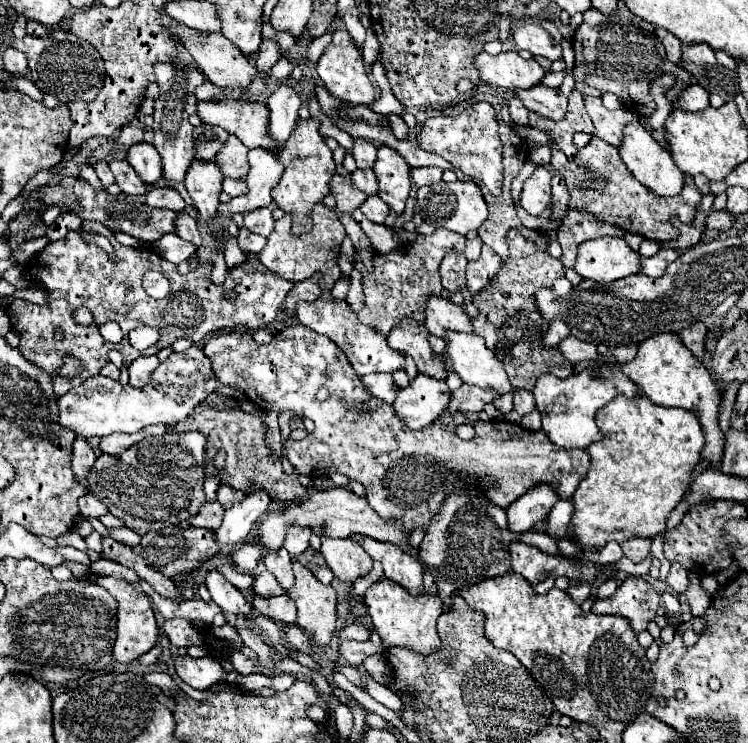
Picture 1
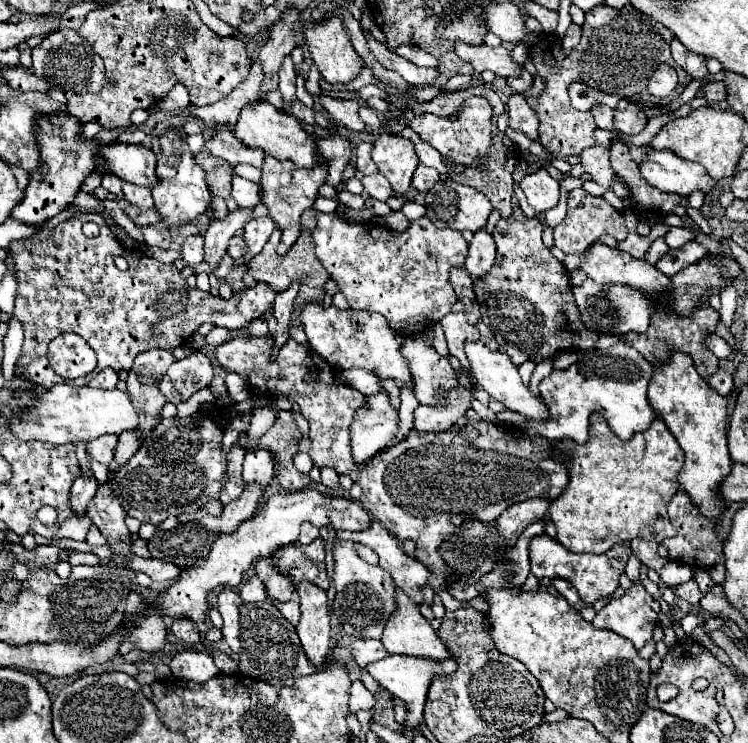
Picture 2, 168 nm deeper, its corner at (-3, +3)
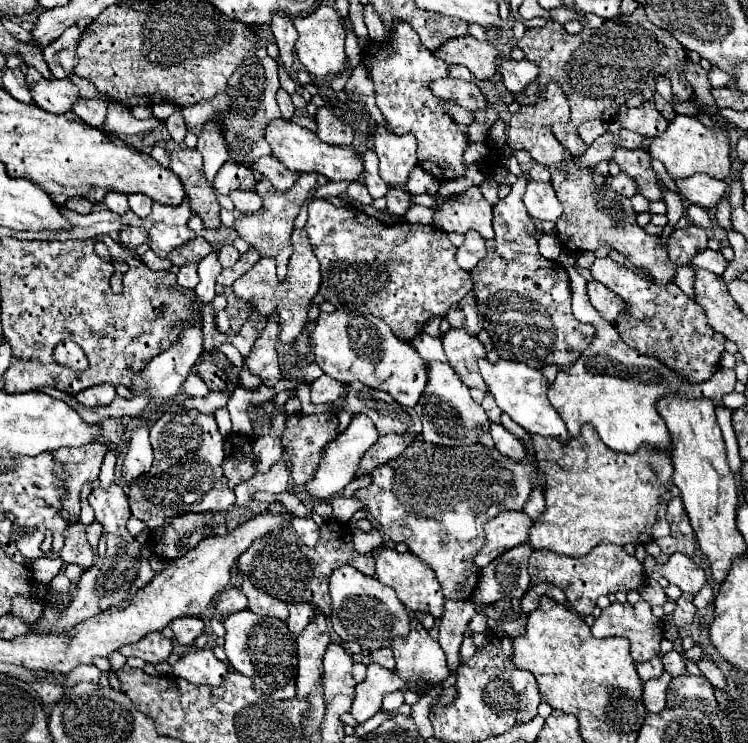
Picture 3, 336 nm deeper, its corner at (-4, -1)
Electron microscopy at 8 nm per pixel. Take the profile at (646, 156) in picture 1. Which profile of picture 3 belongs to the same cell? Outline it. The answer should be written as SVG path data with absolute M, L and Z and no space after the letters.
M693 174L689 178L677 180L675 184L687 202L697 204L701 208L715 208L727 190L725 182L715 180L707 174Z

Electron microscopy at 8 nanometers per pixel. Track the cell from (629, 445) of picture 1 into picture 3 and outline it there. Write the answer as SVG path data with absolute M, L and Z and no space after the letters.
M585 424L581 434L569 440L571 450L563 450L563 446L555 438L533 436L533 448L539 470L545 474L545 512L539 520L533 522L529 530L529 546L533 550L551 550L563 556L585 556L591 552L601 540L609 540L613 544L647 544L659 536L669 536L671 528L665 520L667 504L671 498L679 496L679 488L673 484L673 464L669 454L663 450L639 448L637 454L621 454L609 450L597 436L597 432Z

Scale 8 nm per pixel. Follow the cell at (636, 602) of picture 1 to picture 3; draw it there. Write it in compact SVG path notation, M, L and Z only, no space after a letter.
M641 600L635 606L631 604L621 604L621 602L611 602L601 616L595 620L591 634L595 638L607 638L607 636L625 636L631 642L631 656L635 662L647 662L653 656L659 654L659 642L663 638L663 628L661 628L661 620L653 616L651 606Z

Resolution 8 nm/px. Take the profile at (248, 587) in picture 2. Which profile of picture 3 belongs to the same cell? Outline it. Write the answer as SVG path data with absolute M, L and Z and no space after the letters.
M233 588L233 590L225 590L219 594L219 598L215 600L215 610L219 620L227 618L229 614L241 612L247 608L247 596L243 594L241 588Z

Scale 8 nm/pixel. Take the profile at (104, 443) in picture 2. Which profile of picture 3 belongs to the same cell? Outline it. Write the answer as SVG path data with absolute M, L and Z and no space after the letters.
M99 442L85 444L85 448L59 448L53 452L53 460L61 464L61 476L65 476L65 488L69 488L69 496L65 496L65 504L61 504L69 524L79 518L79 492L85 482L97 480L105 452L105 446Z

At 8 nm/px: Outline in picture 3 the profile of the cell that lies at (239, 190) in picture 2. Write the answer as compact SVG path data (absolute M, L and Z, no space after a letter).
M233 190L229 194L229 198L233 200L235 208L239 212L243 212L243 214L253 214L253 212L257 212L263 206L263 202L257 196L257 192L249 192L249 190Z

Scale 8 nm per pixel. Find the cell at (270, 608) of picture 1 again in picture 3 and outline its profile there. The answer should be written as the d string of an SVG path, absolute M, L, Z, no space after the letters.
M305 602L289 604L289 622L287 622L287 628L293 634L299 634L315 618L315 614L317 614L317 610L311 604L305 604Z

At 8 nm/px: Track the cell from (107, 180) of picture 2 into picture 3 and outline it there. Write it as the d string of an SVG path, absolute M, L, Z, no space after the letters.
M109 192L109 194L105 196L105 206L107 206L111 212L119 214L119 216L123 216L123 214L129 210L127 196L123 196L123 194L115 194L115 192Z

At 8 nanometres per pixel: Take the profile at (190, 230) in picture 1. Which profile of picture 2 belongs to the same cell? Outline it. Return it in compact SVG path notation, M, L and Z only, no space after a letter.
M200 234L188 236L188 240L182 246L182 258L186 266L196 266L204 260L204 238Z

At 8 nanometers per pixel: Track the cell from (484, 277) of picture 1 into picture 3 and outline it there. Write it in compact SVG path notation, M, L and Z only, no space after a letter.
M465 232L463 234L465 240L463 244L457 248L457 264L463 268L463 270L471 270L475 268L475 264L485 256L485 240L477 234L477 232Z

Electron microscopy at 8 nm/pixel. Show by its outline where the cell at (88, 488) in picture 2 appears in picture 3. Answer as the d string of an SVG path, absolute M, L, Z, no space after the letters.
M81 522L71 524L65 530L65 544L61 550L61 558L65 564L77 564L87 570L93 564L93 550L85 540L85 526Z

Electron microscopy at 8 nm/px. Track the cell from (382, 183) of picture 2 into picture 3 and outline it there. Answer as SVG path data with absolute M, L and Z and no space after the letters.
M391 188L385 198L387 198L387 210L397 214L397 216L403 216L411 206L413 196L401 188Z

